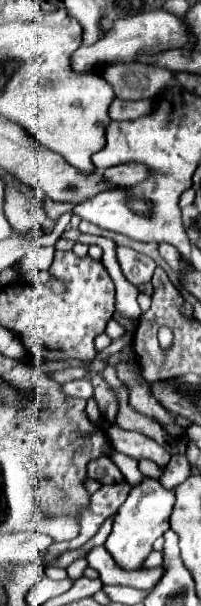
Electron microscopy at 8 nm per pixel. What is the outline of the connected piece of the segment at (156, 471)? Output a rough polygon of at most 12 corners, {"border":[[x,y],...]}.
{"border":[[149,459],[138,460],[144,476],[159,479],[164,469]]}

